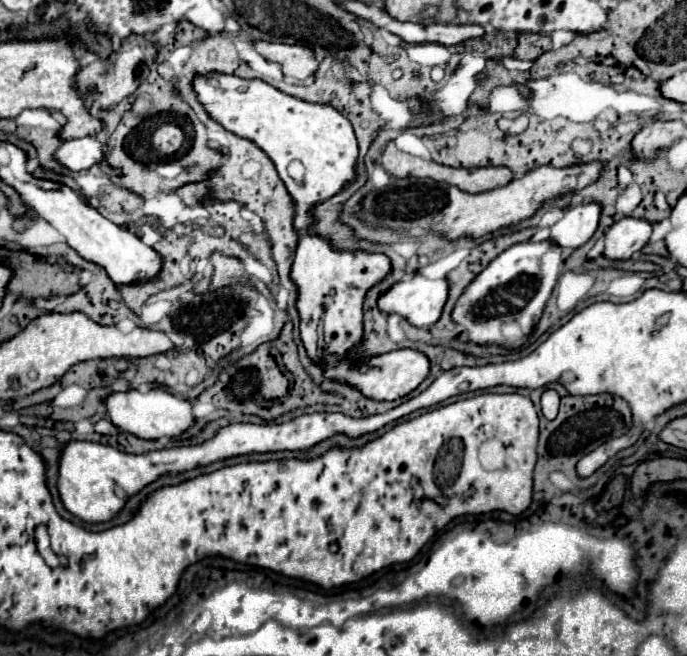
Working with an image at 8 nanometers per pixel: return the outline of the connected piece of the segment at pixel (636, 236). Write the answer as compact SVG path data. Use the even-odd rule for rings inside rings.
M625 217L605 231L603 255L607 259L617 259L617 261L631 259L633 253L645 247L649 237L651 237L651 225L647 221Z

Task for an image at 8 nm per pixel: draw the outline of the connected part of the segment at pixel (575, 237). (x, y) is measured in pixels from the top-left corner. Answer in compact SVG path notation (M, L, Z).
M597 203L575 205L551 227L551 241L561 249L577 249L591 239L597 229L601 207Z

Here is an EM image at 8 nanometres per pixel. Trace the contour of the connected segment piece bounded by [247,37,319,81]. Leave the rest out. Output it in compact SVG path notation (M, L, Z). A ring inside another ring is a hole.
M247 37L251 47L267 61L279 63L285 77L293 77L297 81L313 79L319 61L315 57L315 51L307 45L287 45L287 43L269 43L269 41L257 41Z

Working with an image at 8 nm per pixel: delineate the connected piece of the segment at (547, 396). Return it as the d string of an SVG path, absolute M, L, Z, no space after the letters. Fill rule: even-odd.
M545 391L543 397L541 397L541 409L543 409L543 415L547 419L555 419L557 417L557 409L559 409L559 395L555 391Z

